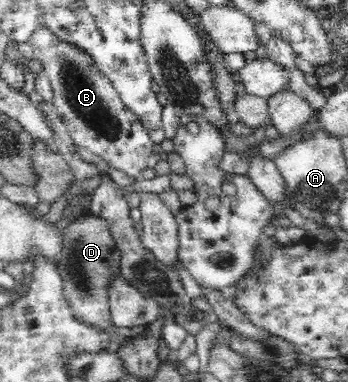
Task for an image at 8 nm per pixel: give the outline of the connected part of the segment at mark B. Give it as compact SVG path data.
M40 25L27 43L32 46L33 57L40 61L50 80L54 93L51 105L62 118L72 141L90 149L126 175L141 179L140 172L147 167L146 161L153 153L150 134L134 113L123 106L115 88L95 69L90 57L60 42L46 25Z

